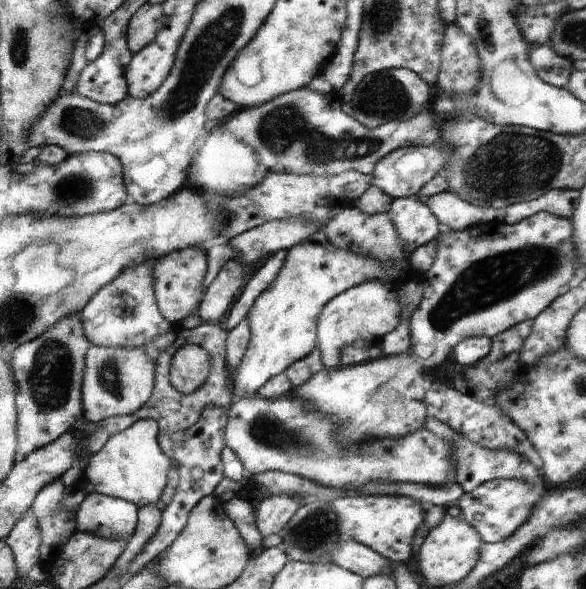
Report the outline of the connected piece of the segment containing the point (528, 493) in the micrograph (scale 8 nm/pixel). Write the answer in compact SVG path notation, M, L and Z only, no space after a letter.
M521 479L487 480L473 487L470 492L463 492L455 505L461 509L461 518L471 523L471 527L475 527L483 542L503 543L511 535L515 535L521 525L531 517L533 505L541 499L545 491L543 480L540 485L529 485Z

